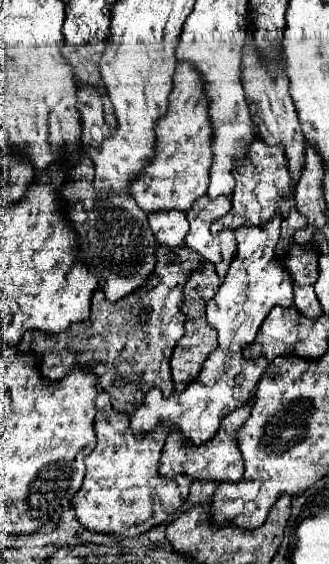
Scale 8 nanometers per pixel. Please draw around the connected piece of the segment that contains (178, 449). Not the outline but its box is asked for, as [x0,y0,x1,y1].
[160,392,254,482]

